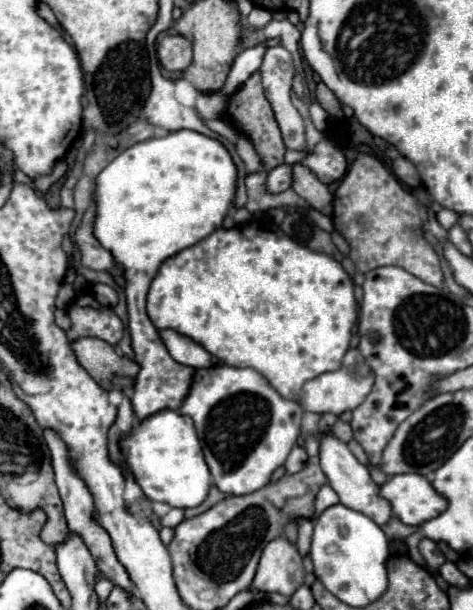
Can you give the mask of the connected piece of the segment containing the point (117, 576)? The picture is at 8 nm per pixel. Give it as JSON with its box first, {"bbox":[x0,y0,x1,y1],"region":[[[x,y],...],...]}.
{"bbox":[44,430,134,594],"region":[[[44,430],[44,438],[46,438],[46,444],[50,446],[50,452],[52,452],[52,466],[54,466],[54,472],[56,472],[56,486],[60,490],[60,496],[62,496],[62,502],[64,502],[64,512],[66,512],[66,520],[68,520],[68,528],[78,534],[84,544],[88,546],[90,554],[94,556],[96,560],[96,566],[100,570],[100,574],[104,578],[108,578],[114,586],[134,594],[134,584],[130,582],[130,576],[126,572],[126,568],[118,562],[116,554],[114,554],[114,546],[110,542],[110,536],[106,534],[106,530],[92,518],[92,512],[94,512],[94,502],[92,502],[92,494],[86,490],[86,484],[82,482],[82,478],[76,474],[76,470],[72,468],[70,464],[70,458],[68,458],[68,450],[64,446],[64,442],[58,438],[58,434],[54,430]]]}

